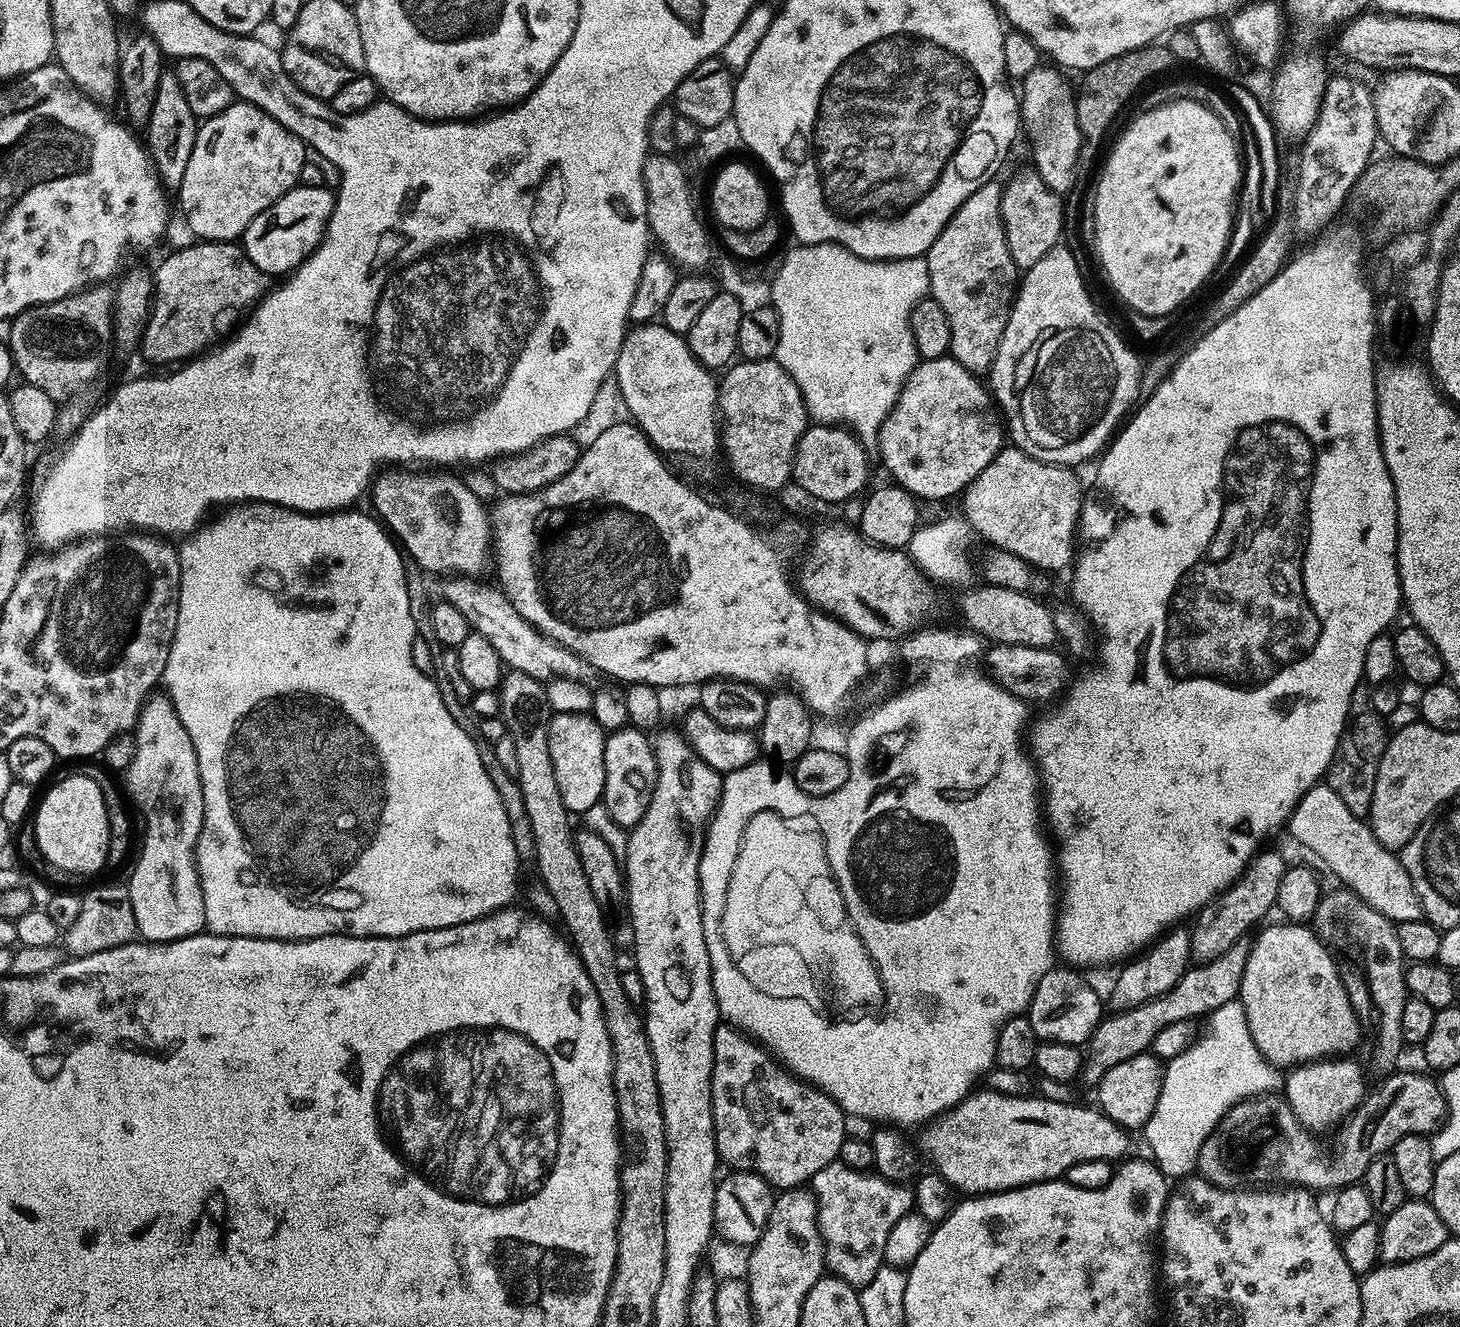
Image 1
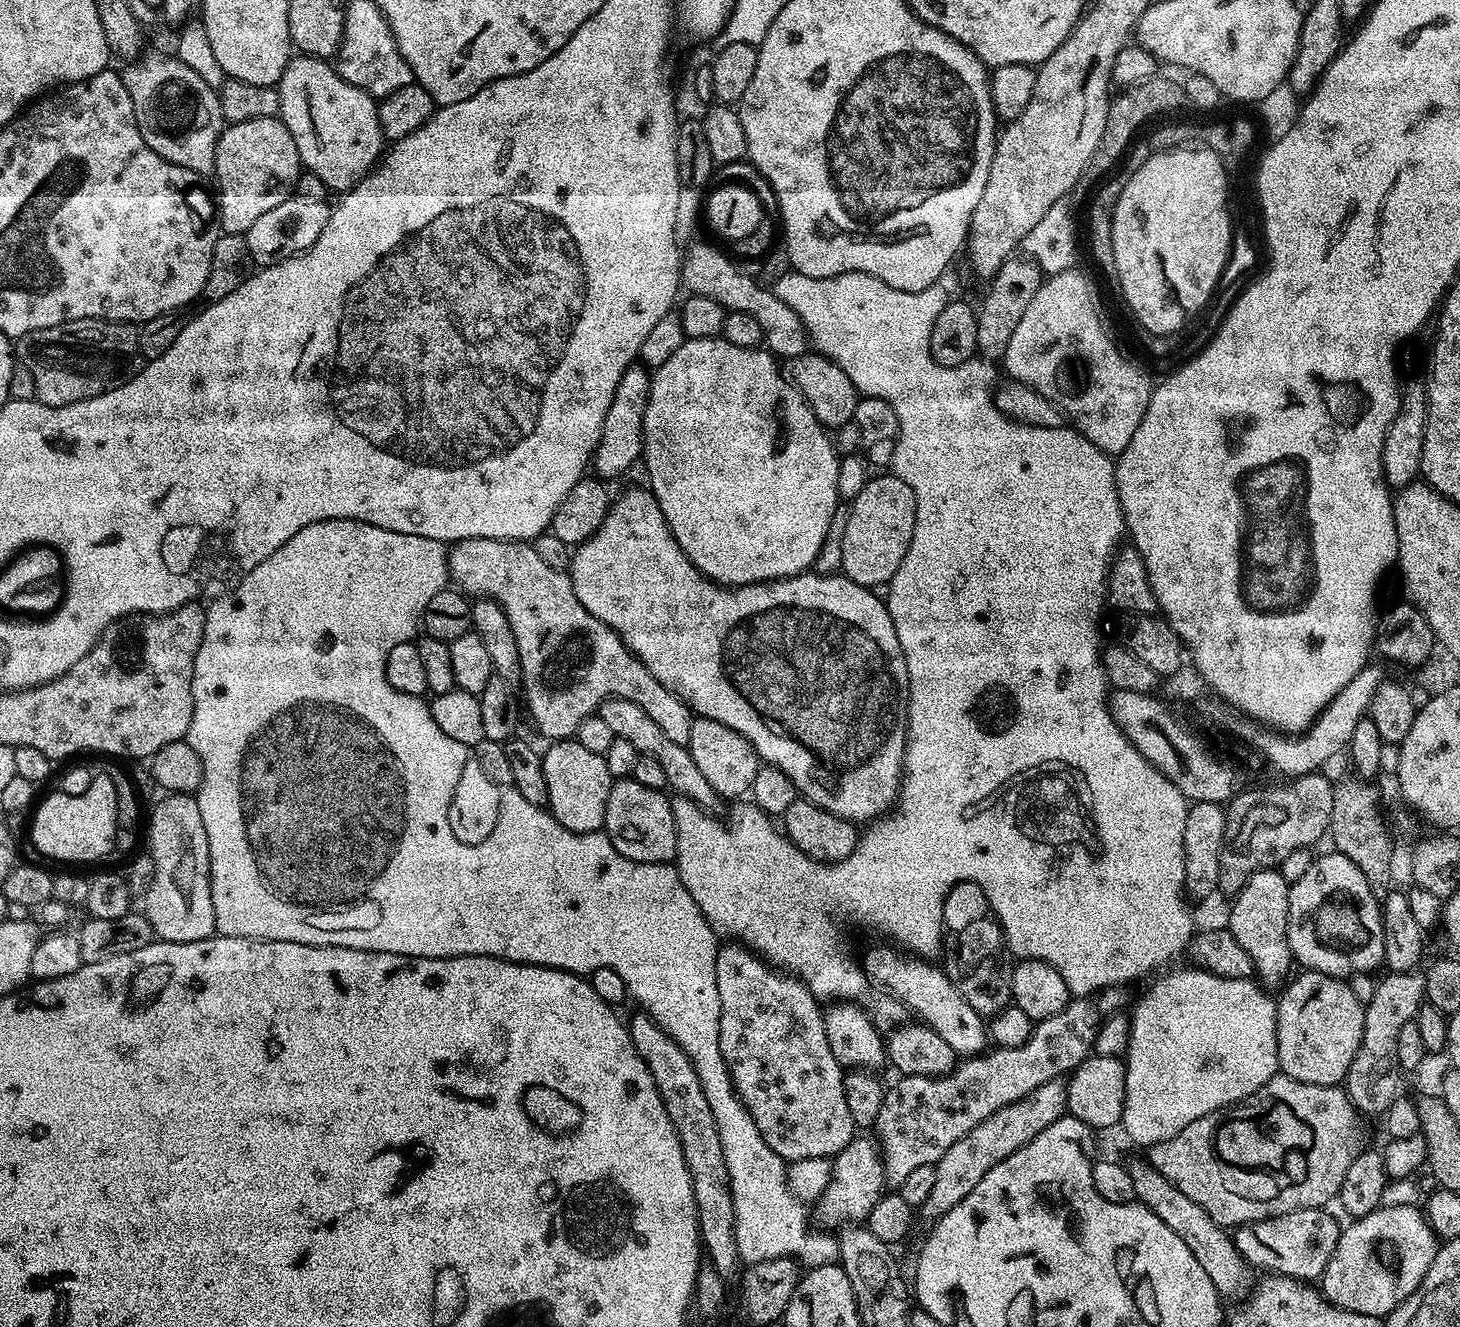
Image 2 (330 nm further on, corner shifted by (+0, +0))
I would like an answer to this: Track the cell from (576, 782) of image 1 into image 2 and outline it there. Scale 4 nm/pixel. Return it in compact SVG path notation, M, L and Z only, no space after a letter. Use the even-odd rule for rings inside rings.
M574 738L558 740L549 743L547 747L542 752L548 795L547 811L571 832L601 831L606 818L606 798L610 798L614 783L610 770L606 770L603 756L594 754L594 750L586 750L586 746Z

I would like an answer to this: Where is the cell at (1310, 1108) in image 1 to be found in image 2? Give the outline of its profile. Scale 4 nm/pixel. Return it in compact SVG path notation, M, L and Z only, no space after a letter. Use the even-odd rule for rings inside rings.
M1307 970L1299 974L1301 976L1293 975L1283 985L1284 993L1276 1000L1279 1071L1303 1084L1339 1085L1347 1077L1350 1062L1354 1062L1354 1054L1358 1054L1358 1046L1362 1042L1364 1004L1355 997L1347 979Z

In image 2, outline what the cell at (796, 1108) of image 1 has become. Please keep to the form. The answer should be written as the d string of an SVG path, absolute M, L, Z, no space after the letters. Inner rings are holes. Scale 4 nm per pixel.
M724 942L717 947L716 977L720 995L720 1033L718 1034L720 1053L724 1059L724 1065L728 1068L728 1073L732 1075L732 1085L736 1088L736 1095L740 1097L740 1101L754 1118L762 1138L766 1138L766 1146L770 1146L770 1150L774 1150L774 1154L778 1154L786 1162L802 1158L836 1157L852 1141L854 1125L850 1118L850 1106L846 1106L845 1069L841 1068L840 1063L834 1058L833 1052L830 1051L830 1042L826 1042L821 1001L808 989L808 985L803 980L783 970L777 970L773 965L761 959L751 948L739 942Z

